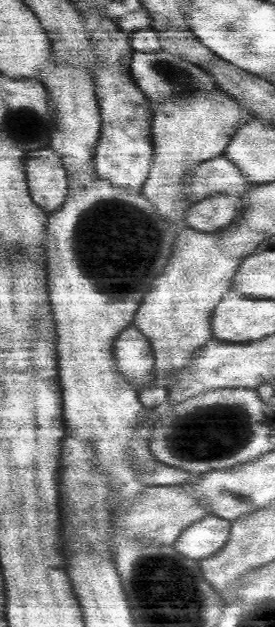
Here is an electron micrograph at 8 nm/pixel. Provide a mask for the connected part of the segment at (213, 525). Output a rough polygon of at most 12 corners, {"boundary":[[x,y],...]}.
{"boundary":[[208,515],[181,531],[174,545],[190,559],[214,555],[232,522]]}

